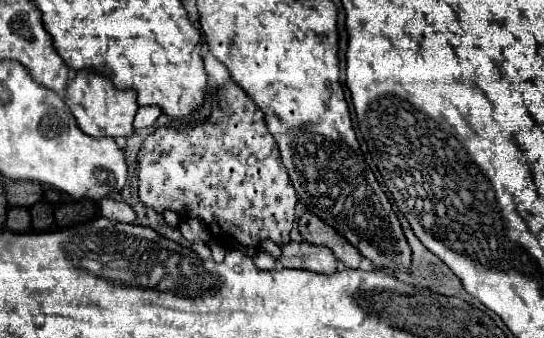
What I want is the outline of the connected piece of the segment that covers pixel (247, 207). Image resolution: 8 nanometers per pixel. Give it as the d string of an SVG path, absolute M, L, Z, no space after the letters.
M227 82L219 98L221 108L205 124L181 132L157 128L145 138L137 156L139 198L159 214L173 210L201 218L217 244L255 256L265 238L277 244L289 240L297 194L255 102L235 82Z

